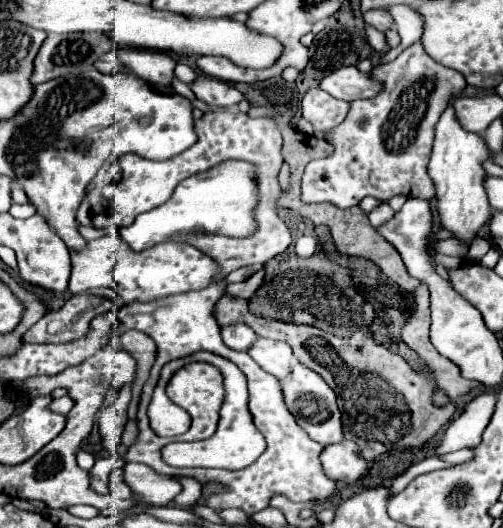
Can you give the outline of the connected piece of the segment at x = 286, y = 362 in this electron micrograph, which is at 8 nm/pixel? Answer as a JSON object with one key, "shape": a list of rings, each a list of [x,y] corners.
{"shape":[[[259,338],[255,342],[255,348],[251,348],[249,356],[269,374],[273,374],[277,380],[285,380],[291,374],[291,368],[295,364],[291,346],[277,342],[277,340],[263,340]]]}

